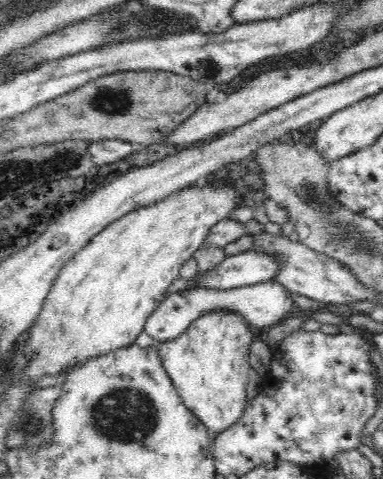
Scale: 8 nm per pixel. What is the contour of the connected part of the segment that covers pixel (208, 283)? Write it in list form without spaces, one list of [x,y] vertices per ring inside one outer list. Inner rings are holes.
[[[250,249],[227,256],[212,270],[199,271],[192,279],[198,288],[226,290],[273,280],[280,268],[280,259]]]

